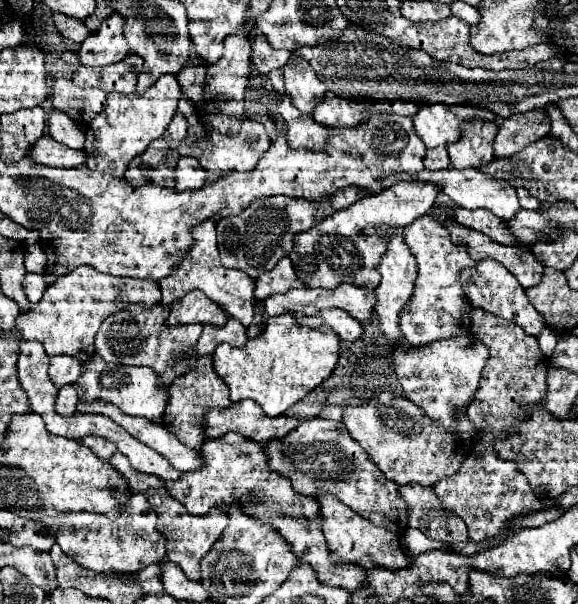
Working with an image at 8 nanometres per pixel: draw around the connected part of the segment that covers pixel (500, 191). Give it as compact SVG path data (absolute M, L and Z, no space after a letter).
M442 169L442 171L420 171L418 175L406 175L406 173L400 173L400 175L392 175L388 179L382 179L382 183L388 183L394 185L394 183L400 183L400 181L424 181L424 183L432 183L436 185L442 193L446 193L452 201L456 201L456 205L460 207L466 207L466 209L488 209L492 211L494 215L498 215L500 219L512 219L518 211L520 211L520 203L518 203L518 197L516 197L516 189L506 183L506 181L498 181L498 179L486 179L486 175L482 175L482 171L478 169Z

